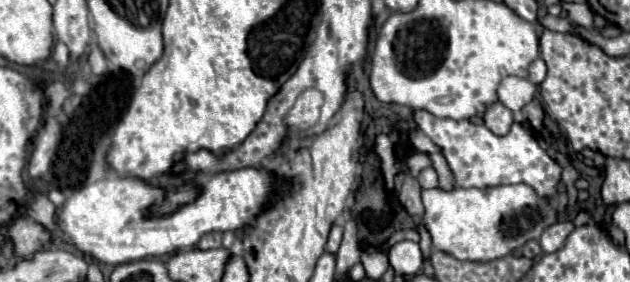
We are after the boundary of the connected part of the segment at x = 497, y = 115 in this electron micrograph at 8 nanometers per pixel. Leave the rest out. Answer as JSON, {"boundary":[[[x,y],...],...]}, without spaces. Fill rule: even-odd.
{"boundary":[[[492,103],[486,113],[484,113],[484,125],[494,131],[496,135],[506,135],[506,131],[510,129],[510,123],[514,123],[512,111],[508,111],[502,103]]]}

